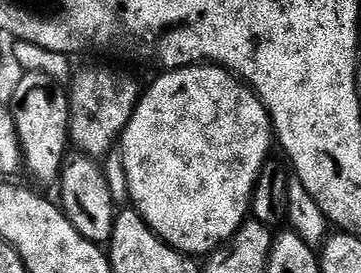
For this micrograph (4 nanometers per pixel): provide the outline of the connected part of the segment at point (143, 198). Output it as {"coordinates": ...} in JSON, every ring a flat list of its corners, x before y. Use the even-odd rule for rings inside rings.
{"coordinates":[[196,64,194,66,182,66,180,70,168,70,160,73,160,78,151,87,142,91,139,103,135,106,133,116,121,135,121,155,125,168,125,176,128,177,128,192,130,205,137,213,143,215,145,224,161,240,165,240,175,250,188,256,206,256,217,247,222,246,243,227,248,221,251,208,251,197,255,191,255,185,264,166,268,165,271,154,271,142,273,146,273,127,271,117,265,108,265,104,259,99,259,95,243,81,235,77,224,66,214,64]]}

